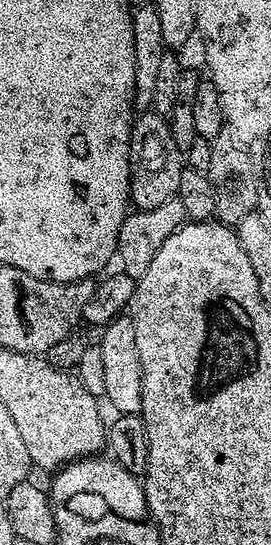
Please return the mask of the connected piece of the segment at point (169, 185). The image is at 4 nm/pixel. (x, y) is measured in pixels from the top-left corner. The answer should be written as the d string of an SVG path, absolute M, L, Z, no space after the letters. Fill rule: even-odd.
M145 111L134 120L133 130L129 136L129 199L134 210L160 207L167 199L177 196L179 191L179 175L187 167L186 158L179 147L175 147L175 139L171 139L169 122L156 111Z

